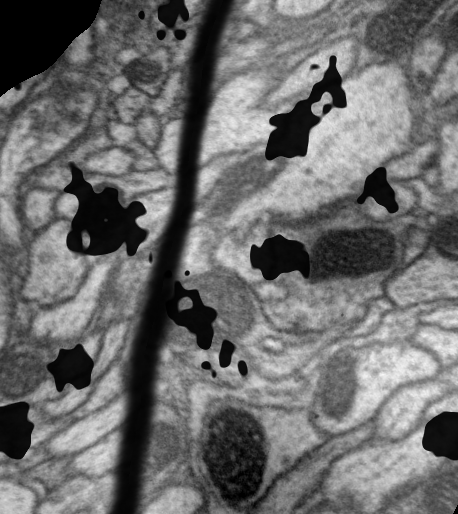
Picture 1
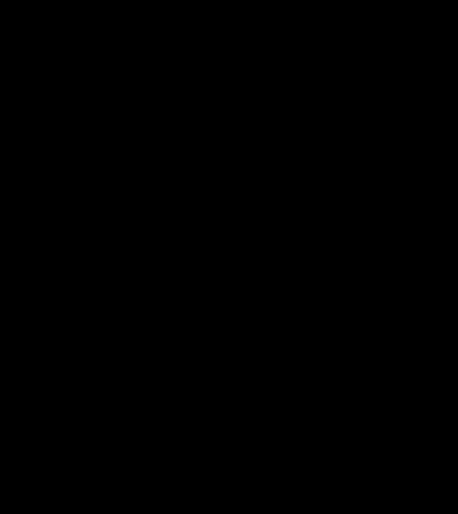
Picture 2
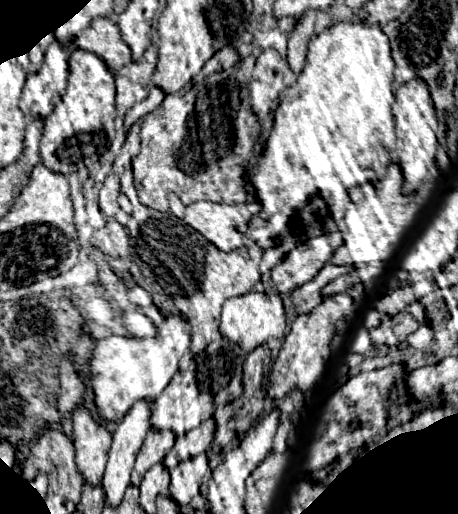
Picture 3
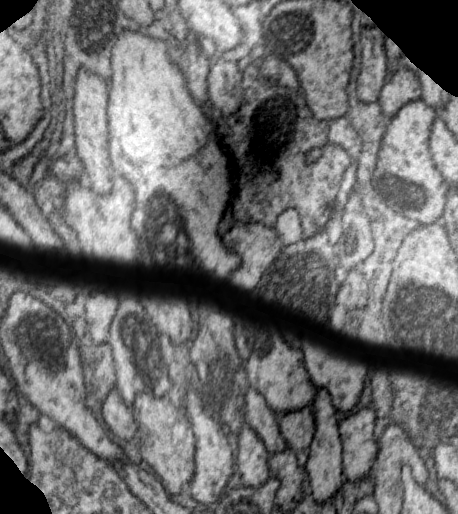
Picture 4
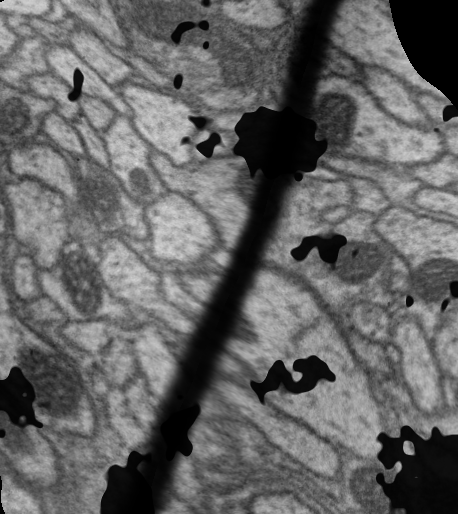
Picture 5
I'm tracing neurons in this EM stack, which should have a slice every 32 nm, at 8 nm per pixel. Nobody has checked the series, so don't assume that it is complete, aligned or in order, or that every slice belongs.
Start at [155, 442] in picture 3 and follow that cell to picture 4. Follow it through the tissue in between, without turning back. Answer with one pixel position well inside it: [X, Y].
[299, 429]

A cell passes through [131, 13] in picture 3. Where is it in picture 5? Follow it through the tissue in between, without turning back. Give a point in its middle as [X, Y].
[442, 200]

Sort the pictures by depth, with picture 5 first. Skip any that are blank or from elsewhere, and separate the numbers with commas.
5, 4, 1, 3

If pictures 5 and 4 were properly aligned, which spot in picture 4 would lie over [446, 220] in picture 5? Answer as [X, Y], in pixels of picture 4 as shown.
[353, 62]

